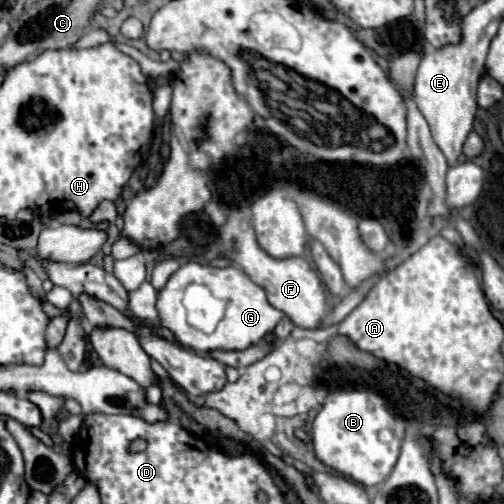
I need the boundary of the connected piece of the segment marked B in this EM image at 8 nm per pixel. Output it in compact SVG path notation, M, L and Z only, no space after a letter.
M372 390L330 392L314 418L312 442L320 462L362 486L380 484L392 472L400 456L400 438L394 434L394 418L384 398Z

